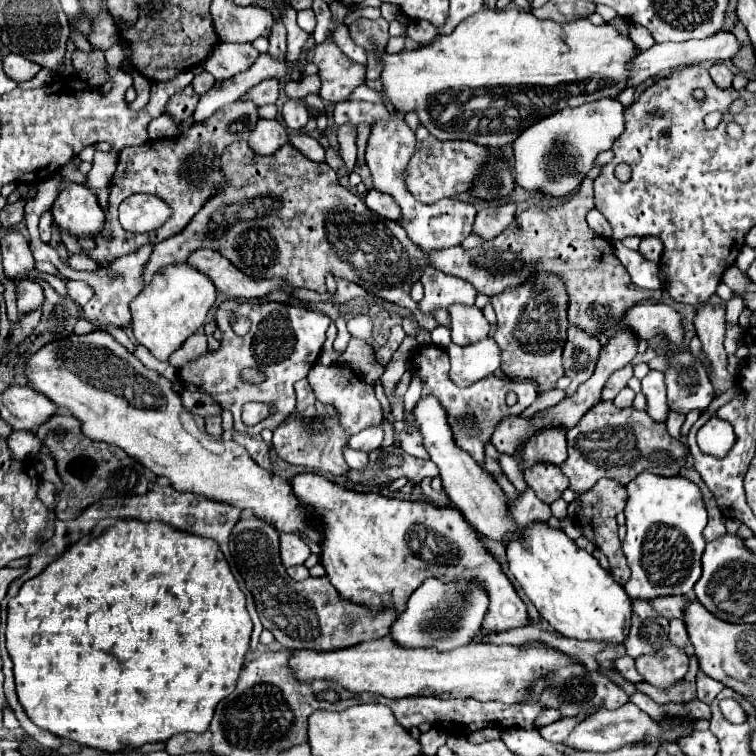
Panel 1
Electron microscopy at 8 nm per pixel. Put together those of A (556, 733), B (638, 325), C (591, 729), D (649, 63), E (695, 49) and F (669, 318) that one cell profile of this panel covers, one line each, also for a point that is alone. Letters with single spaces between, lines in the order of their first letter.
A
B F
C
D E

